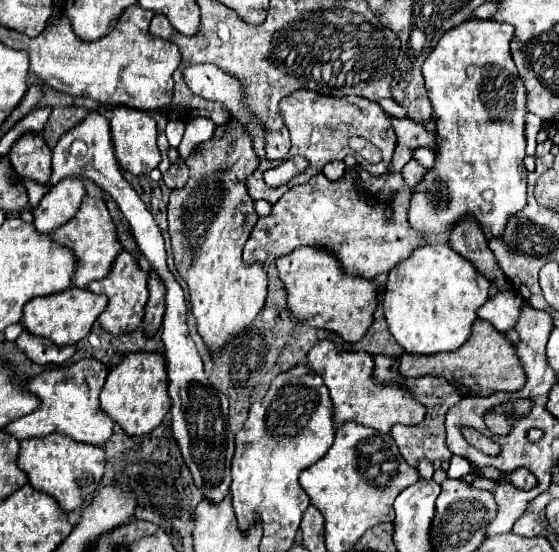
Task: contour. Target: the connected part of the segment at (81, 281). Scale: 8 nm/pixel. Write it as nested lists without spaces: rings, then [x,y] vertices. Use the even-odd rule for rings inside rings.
[[[93,196],[83,198],[81,208],[75,214],[75,218],[69,220],[65,226],[57,228],[53,232],[53,240],[71,248],[73,254],[77,256],[77,272],[73,276],[73,286],[77,286],[77,288],[85,288],[89,282],[105,278],[111,272],[111,266],[113,266],[115,258],[123,250],[123,246],[117,238],[117,226],[115,226],[113,218],[107,210],[105,200],[103,198],[93,198]]]

